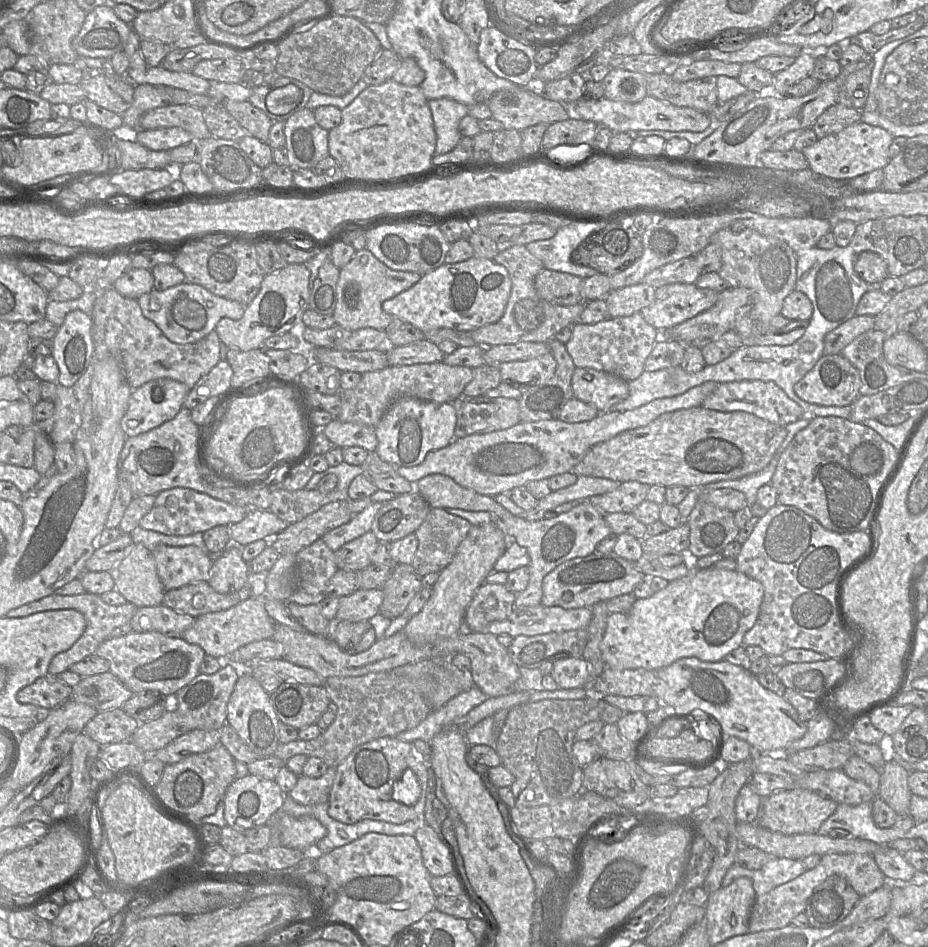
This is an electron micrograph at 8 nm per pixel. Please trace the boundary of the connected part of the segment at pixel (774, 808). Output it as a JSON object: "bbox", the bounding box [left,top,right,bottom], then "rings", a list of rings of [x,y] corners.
{"bbox":[758,789,838,835],"rings":[[[791,789],[775,792],[763,798],[758,823],[771,831],[784,835],[817,833],[820,826],[837,809],[838,803],[832,799],[807,789]]]}

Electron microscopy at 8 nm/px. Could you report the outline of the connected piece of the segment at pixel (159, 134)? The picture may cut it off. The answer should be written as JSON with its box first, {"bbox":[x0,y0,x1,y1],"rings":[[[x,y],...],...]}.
{"bbox":[137,127,193,151],"rings":[[[180,127],[140,130],[137,142],[154,151],[170,151],[193,141],[193,136]]]}

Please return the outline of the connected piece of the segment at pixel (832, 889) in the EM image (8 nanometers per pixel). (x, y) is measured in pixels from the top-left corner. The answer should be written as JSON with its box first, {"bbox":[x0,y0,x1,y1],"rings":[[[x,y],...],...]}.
{"bbox":[804,875,860,928],"rings":[[[832,875],[814,889],[804,913],[811,927],[829,928],[845,919],[860,898],[844,877]]]}

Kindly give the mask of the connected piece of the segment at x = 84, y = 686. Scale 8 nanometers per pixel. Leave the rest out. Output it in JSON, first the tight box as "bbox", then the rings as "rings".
{"bbox":[71,671,133,712],"rings":[[[110,671],[89,676],[81,677],[76,686],[72,687],[71,700],[83,703],[103,712],[110,709],[121,708],[123,703],[131,698],[133,693],[128,690]]]}

